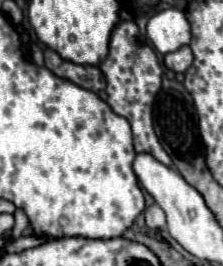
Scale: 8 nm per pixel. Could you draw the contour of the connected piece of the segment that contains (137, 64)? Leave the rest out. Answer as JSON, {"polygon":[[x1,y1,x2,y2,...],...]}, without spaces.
{"polygon":[[119,21,111,33,111,43,109,43,109,55,107,59,99,65,105,79,107,79,107,103,111,109,125,117,133,129,133,139,135,139,135,151,137,153,151,153,157,161,163,165,173,167,171,157,165,153,161,147,155,129,153,129,153,101,157,91,161,89,161,67,157,61,155,51,149,45,141,45,137,41,139,29,135,21]]}

